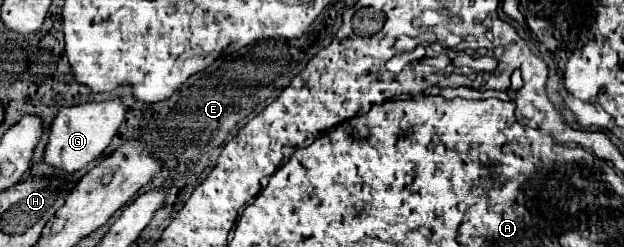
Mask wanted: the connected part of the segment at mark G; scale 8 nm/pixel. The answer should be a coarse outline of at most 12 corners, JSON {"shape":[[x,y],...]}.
{"shape":[[121,98],[61,108],[45,162],[75,172],[109,146]]}

